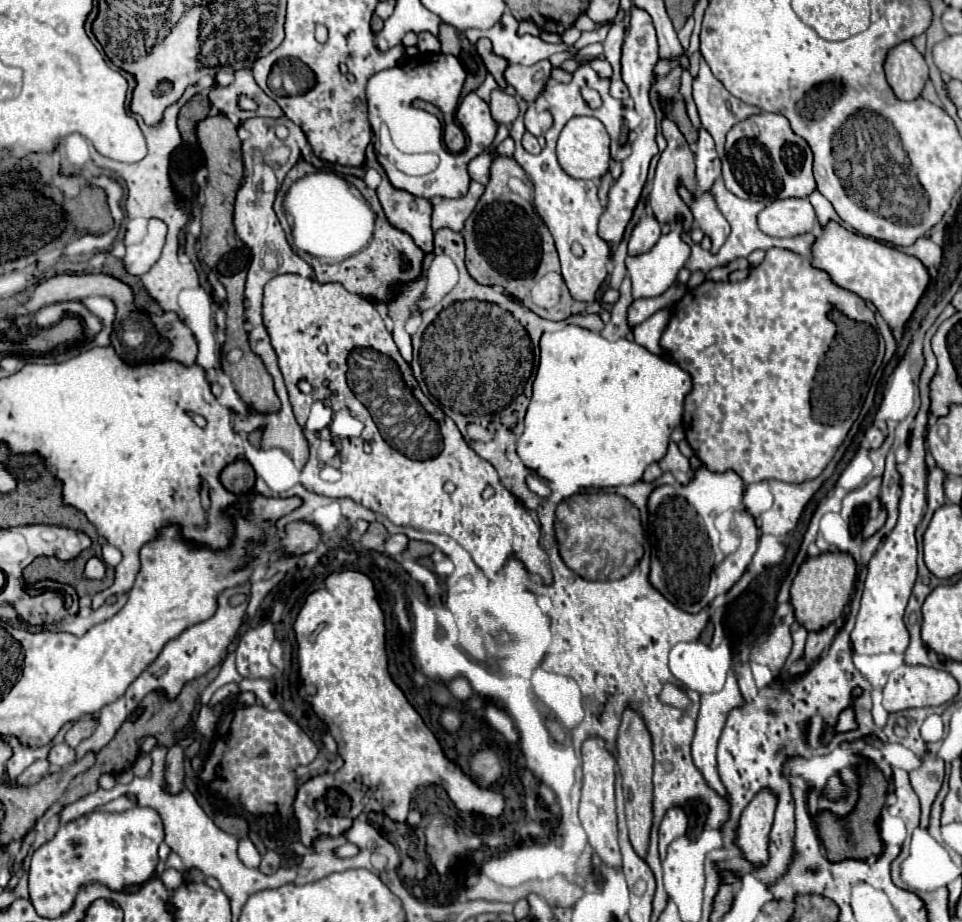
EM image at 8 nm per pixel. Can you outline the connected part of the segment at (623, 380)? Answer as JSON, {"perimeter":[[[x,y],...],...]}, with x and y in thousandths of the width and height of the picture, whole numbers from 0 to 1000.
{"perimeter":[[[586,354],[561,369],[561,393],[555,427],[547,445],[545,469],[538,475],[541,499],[565,521],[584,521],[595,536],[601,529],[630,529],[659,525],[672,505],[690,497],[699,466],[709,458],[711,432],[719,412],[707,397],[674,382],[661,371],[644,367],[634,371],[603,354]]]}

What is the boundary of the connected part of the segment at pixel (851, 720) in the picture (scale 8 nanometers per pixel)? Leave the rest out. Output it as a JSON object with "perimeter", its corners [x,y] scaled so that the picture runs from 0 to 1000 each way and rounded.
{"perimeter":[[[879,766],[879,770],[875,770],[875,774],[871,774],[867,794],[884,794],[884,792],[890,792],[890,790],[892,790],[892,785],[890,785],[888,768],[886,766]]]}

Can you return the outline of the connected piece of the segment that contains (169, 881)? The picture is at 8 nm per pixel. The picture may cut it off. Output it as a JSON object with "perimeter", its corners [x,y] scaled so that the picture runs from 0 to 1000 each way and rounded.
{"perimeter":[[[175,941],[166,952],[168,952],[168,957],[173,959],[173,963],[185,963],[185,961],[191,957],[189,948],[187,948],[185,944],[181,944],[181,941]]]}

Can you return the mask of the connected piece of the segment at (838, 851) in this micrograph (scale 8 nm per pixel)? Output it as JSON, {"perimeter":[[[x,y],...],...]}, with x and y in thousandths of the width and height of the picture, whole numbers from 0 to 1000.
{"perimeter":[[[902,829],[902,833],[894,833],[896,842],[896,855],[894,855],[894,868],[890,872],[890,879],[879,887],[871,889],[863,881],[850,883],[850,902],[854,909],[854,915],[859,920],[859,931],[863,935],[875,935],[875,931],[892,931],[892,933],[902,933],[904,928],[915,928],[917,926],[917,911],[913,902],[913,887],[917,883],[917,876],[921,872],[921,859],[923,859],[923,848],[917,842],[917,837],[909,831]]]}

